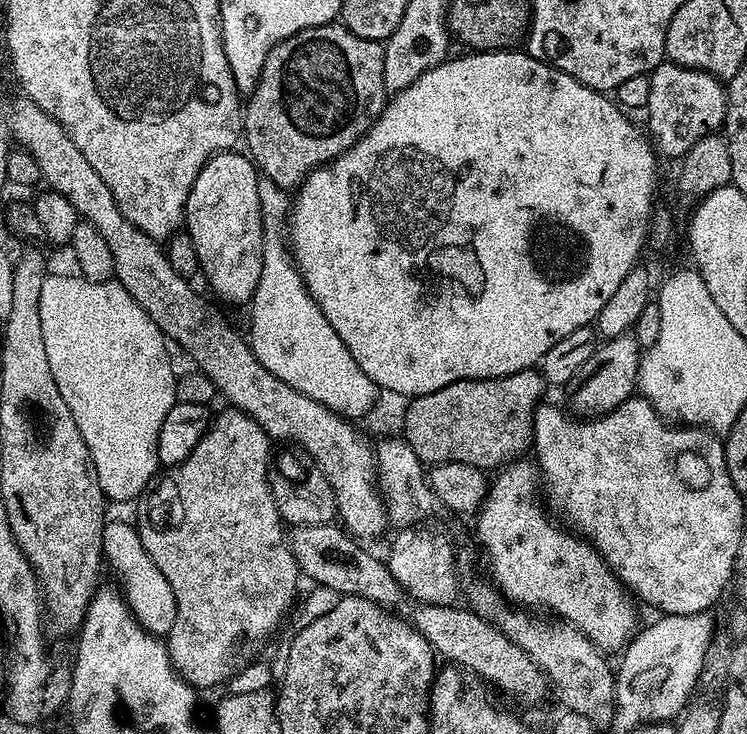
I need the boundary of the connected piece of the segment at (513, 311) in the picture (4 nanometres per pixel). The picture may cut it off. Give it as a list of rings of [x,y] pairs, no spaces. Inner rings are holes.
[[[476,50],[472,56],[460,56],[449,58],[443,64],[434,66],[426,70],[413,84],[406,86],[401,92],[395,93],[385,103],[384,111],[368,129],[368,133],[350,150],[346,150],[335,160],[329,160],[327,164],[321,164],[314,169],[304,180],[299,188],[295,189],[294,199],[290,204],[290,223],[286,228],[286,236],[290,241],[290,255],[296,262],[296,269],[300,271],[300,276],[304,279],[304,286],[308,293],[318,302],[322,314],[326,314],[326,322],[334,326],[334,334],[346,342],[346,350],[354,354],[354,362],[362,366],[362,370],[367,374],[377,389],[393,392],[396,396],[425,396],[431,392],[442,390],[459,380],[485,380],[486,378],[498,378],[506,374],[514,374],[518,370],[536,368],[540,360],[554,346],[556,340],[566,338],[566,334],[574,334],[574,330],[587,328],[595,321],[596,315],[610,302],[610,294],[622,286],[622,278],[630,274],[630,270],[637,267],[640,251],[645,251],[648,238],[648,219],[651,216],[654,205],[652,195],[656,192],[656,160],[657,153],[650,143],[649,137],[643,131],[640,132],[627,120],[625,109],[616,103],[615,99],[609,98],[603,92],[597,92],[595,88],[587,88],[582,82],[578,82],[570,74],[552,67],[550,64],[543,64],[540,60],[529,56],[524,50]],[[540,216],[556,216],[556,220],[568,220],[568,224],[532,224],[532,220],[540,220]]]

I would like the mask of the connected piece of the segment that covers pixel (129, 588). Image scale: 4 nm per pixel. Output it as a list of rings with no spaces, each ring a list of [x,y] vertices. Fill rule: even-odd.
[[[109,519],[102,530],[102,546],[104,547],[104,560],[116,571],[122,595],[128,601],[134,618],[141,626],[152,632],[155,636],[164,638],[174,626],[176,617],[176,603],[174,590],[170,590],[170,582],[166,582],[166,574],[154,566],[154,558],[146,554],[146,546],[142,546],[142,538],[136,531],[135,523],[124,520]]]

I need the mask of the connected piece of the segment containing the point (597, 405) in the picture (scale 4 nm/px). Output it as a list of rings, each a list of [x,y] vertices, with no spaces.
[[[632,334],[614,336],[603,341],[601,348],[597,347],[587,362],[580,365],[578,374],[573,378],[568,392],[567,407],[576,414],[587,414],[589,417],[603,416],[604,413],[617,408],[622,402],[632,399],[638,388],[638,373],[642,349]]]

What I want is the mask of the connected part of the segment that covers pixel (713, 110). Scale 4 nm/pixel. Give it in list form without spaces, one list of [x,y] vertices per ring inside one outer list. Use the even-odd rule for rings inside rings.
[[[665,62],[650,73],[648,81],[650,98],[646,109],[646,132],[661,157],[683,158],[699,139],[715,133],[723,125],[728,94],[725,85],[710,73]]]

